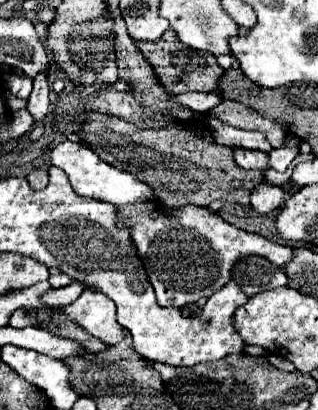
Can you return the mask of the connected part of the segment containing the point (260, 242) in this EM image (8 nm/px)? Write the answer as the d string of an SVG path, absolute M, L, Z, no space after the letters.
M150 200L144 204L122 206L120 212L124 216L120 226L132 230L132 240L144 262L150 284L156 290L160 306L184 308L188 302L204 304L200 300L206 300L218 292L230 280L230 270L236 260L244 256L264 256L278 266L288 264L294 256L290 246L274 244L258 234L234 228L206 208L166 208L158 200Z

